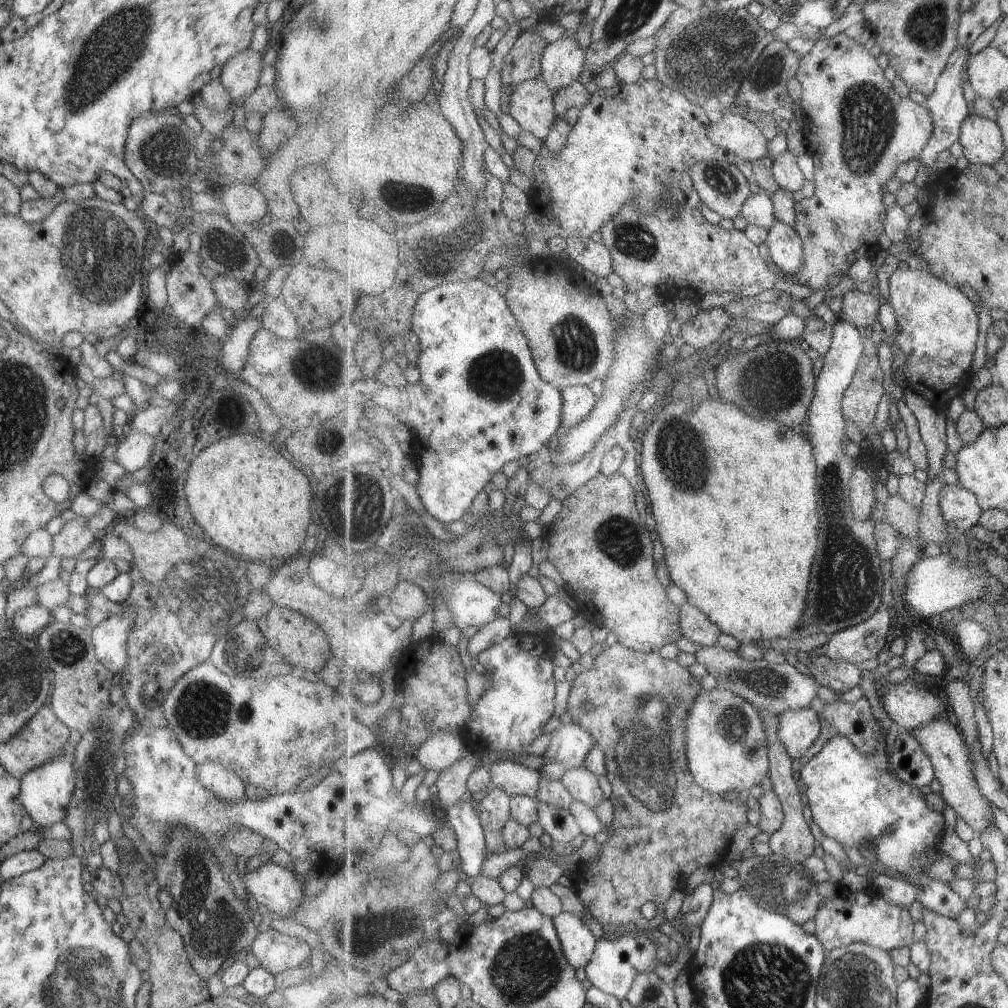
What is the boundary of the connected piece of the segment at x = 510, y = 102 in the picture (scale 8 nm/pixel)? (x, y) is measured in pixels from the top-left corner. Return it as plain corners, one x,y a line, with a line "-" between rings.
541,75
527,80
512,90
507,99
507,111
529,130
544,141
558,124
553,88

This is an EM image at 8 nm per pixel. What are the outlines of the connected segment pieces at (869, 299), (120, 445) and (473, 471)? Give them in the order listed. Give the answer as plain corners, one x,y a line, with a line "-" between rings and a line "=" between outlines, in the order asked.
861,288
852,289
843,296
843,308
840,319
854,324
858,328
872,327
881,318
881,308
884,304
872,294
=
127,432
122,440
113,443
114,460
127,472
140,470
153,458
155,437
=
475,279
474,281
463,281
462,283
451,283
439,286
424,293
416,306
413,328
421,341
421,354
417,366
421,371
421,378
418,382
404,384
402,387
388,386
381,383
375,376
363,378
358,382
357,394
354,401
360,405
366,420
372,416
384,412
383,417
390,418
394,416
398,424
405,423
406,427
413,437
412,443
419,445
419,438
422,438
422,444
432,450
434,454
424,454
424,470
422,470
422,484
417,487
418,494
421,497
427,512
443,524
452,524
462,520
462,516
470,511
472,502
480,492
489,491
486,486
492,482
492,477
499,471
502,471
504,464
509,461
520,460
524,456
532,456
540,452
552,438
556,436
562,418
564,418
564,393
555,384
549,383
540,372
536,362
535,351
532,350
528,335
524,332
520,319
510,306
507,295
500,294
496,286
486,284
484,280

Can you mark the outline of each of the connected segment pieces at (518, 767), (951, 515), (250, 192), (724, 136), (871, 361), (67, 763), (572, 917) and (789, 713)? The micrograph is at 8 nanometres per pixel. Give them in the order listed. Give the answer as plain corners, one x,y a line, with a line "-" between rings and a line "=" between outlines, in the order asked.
510,760
492,763
496,788
501,786
508,794
528,795
539,798
542,772
=
948,484
940,494
940,502
944,518
952,527
959,528
962,532
970,533
985,512
980,498
959,484
=
231,184
219,190
226,218
233,224
249,224
267,218
268,202
255,184
=
733,110
727,111
721,121
712,124
710,128
710,138
712,138
718,146
729,149
730,152
734,152
738,157
751,163
755,163
770,155
770,138
762,132
762,128
=
878,353
873,356
864,354
854,382
848,387
844,397
844,418
854,422
860,429
864,442
868,437
868,429
873,428
873,421
878,416
878,406
886,394
884,378
886,374
882,370
=
78,730
71,731
70,742
66,744
64,752
46,762
44,766
38,766
22,776
20,802
30,814
32,820
39,826
46,827
64,821
66,810
72,802
74,796
74,786
76,782
76,770
74,770
74,748
80,742
81,734
=
561,912
555,918
568,960
574,968
587,968
599,944
592,928
582,920
581,915
=
813,706
802,710
786,710
780,713
780,738
784,740
788,752
796,762
804,758
804,754
816,744
825,726
819,709

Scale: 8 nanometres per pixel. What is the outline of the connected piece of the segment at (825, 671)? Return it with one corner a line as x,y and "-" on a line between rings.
819,650
810,652
808,664
816,680
822,685
832,688
838,694
848,694
852,688
860,686
864,680
864,672
860,665
847,660
832,660

